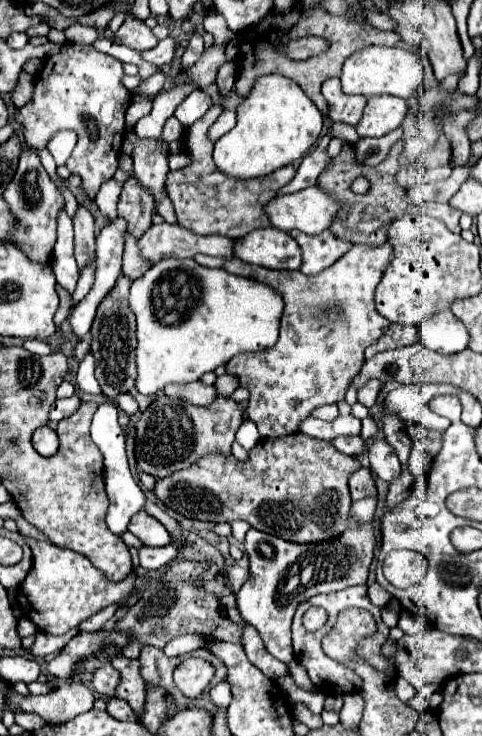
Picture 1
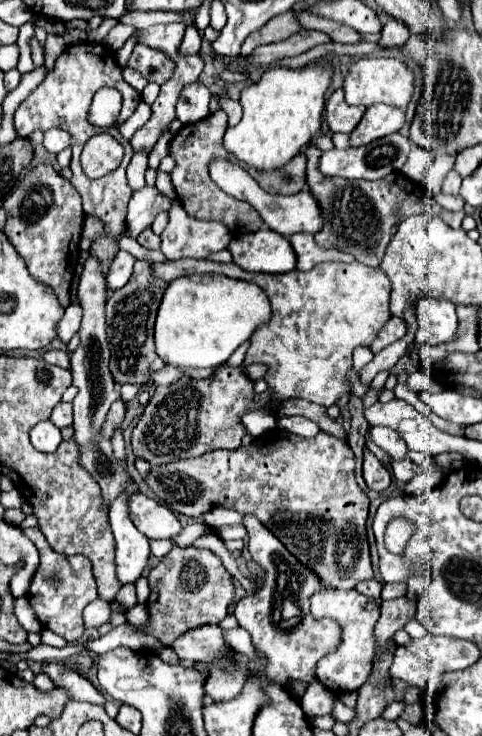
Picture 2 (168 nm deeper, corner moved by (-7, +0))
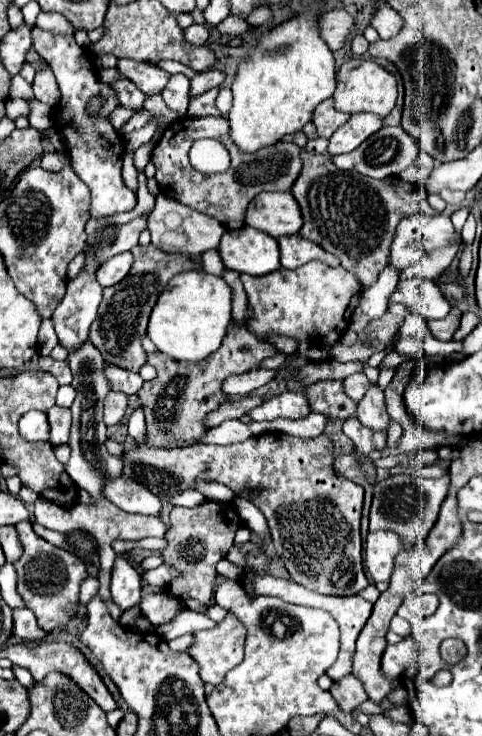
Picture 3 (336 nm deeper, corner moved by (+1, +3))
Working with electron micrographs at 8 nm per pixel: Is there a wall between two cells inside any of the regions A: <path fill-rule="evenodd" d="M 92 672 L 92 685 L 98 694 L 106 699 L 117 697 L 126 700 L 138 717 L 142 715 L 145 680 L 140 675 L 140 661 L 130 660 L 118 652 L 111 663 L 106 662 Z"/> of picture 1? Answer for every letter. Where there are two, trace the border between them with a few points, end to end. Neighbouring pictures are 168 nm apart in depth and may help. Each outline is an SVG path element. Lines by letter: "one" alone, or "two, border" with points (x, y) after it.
A: two, border (112, 662), (120, 674), (120, 682), (114, 692), (115, 696)

